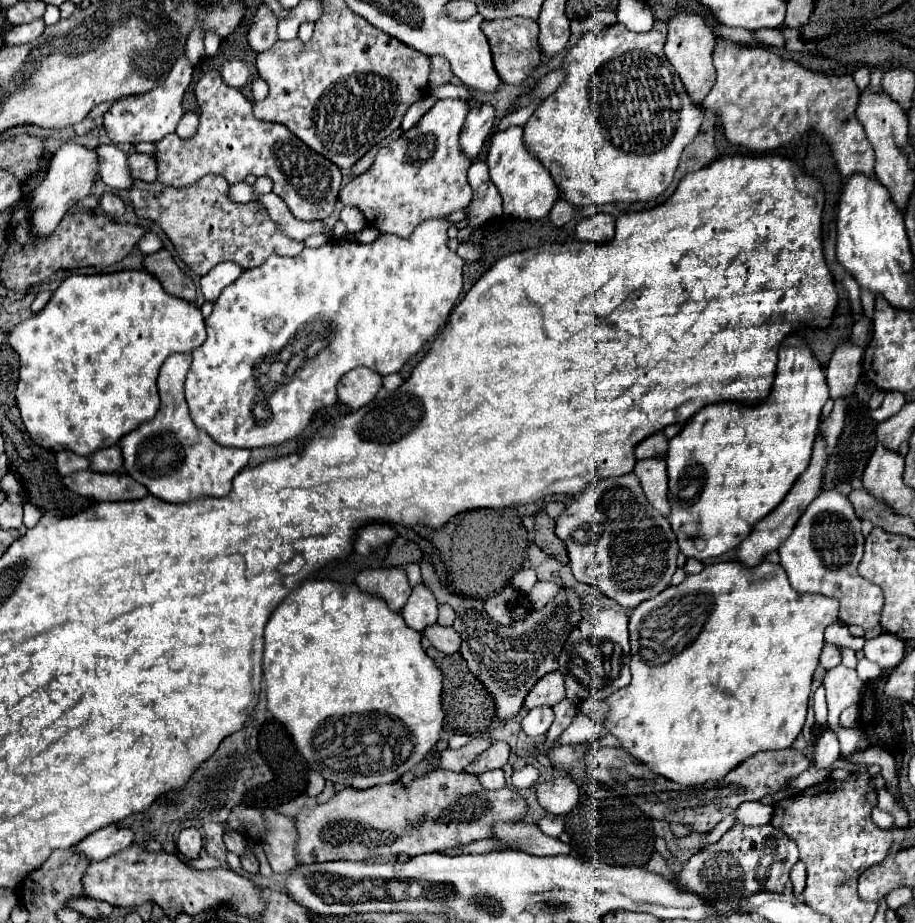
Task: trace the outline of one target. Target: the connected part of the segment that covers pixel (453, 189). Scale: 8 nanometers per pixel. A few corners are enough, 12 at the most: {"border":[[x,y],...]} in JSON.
{"border":[[467,99],[437,101],[341,189],[381,233],[465,209]]}

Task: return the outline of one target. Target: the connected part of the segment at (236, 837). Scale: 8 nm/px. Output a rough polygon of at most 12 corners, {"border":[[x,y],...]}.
{"border":[[233,829],[225,831],[223,841],[229,851],[241,855],[245,839]]}

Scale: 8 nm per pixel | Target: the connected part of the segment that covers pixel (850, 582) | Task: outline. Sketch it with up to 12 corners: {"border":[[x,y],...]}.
{"border":[[823,491],[779,547],[795,591],[879,625],[883,591],[857,565],[865,537],[851,501]]}

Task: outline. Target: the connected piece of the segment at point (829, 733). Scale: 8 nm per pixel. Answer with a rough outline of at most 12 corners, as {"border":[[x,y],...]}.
{"border":[[827,727],[817,743],[813,763],[819,769],[839,759],[839,739]]}

